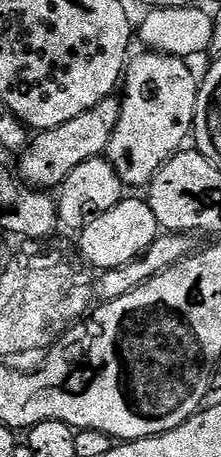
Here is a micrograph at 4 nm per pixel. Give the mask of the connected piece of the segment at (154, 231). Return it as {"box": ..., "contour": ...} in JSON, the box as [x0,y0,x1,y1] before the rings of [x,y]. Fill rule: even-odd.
{"box":[77,198,161,269],"contour":[[[124,198],[117,202],[117,206],[98,212],[83,225],[78,233],[77,251],[92,269],[120,268],[136,260],[160,235],[161,229],[157,222],[157,214],[153,214],[146,199]]]}

